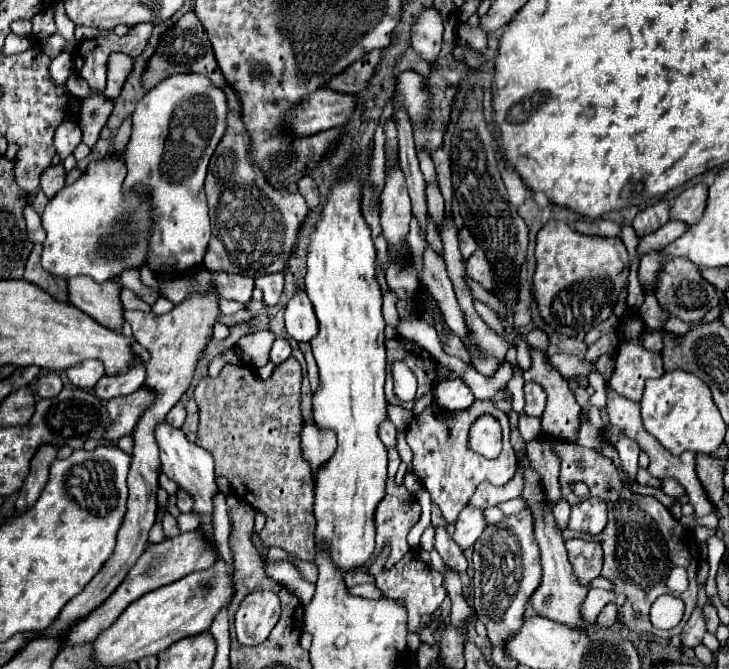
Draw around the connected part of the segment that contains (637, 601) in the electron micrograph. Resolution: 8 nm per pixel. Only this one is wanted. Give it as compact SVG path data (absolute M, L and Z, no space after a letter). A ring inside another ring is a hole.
M552 440L550 446L554 446L554 454L558 454L558 458L562 462L560 464L562 498L570 504L576 504L578 500L570 490L570 482L580 480L580 482L588 484L588 488L590 488L588 496L602 498L608 504L608 524L606 524L604 532L594 536L594 540L598 540L604 550L604 566L602 566L600 576L608 578L614 584L616 594L626 596L626 604L622 604L620 610L632 610L630 612L632 620L626 620L626 624L622 624L622 626L626 626L628 630L632 630L636 634L652 634L656 638L666 638L666 640L674 634L680 634L682 626L686 624L686 620L696 604L696 582L690 582L686 592L676 594L666 586L666 580L674 566L686 568L688 578L696 576L696 570L698 570L698 558L696 558L696 548L694 548L696 540L692 544L690 530L680 526L680 522L670 514L670 510L654 496L632 494L624 486L614 462L610 462L610 458L602 456L598 450L584 448L584 446L572 444L572 442L564 442L564 440ZM662 594L676 594L686 604L682 622L672 630L656 630L648 616L650 606ZM634 610L640 612L638 618L634 618Z

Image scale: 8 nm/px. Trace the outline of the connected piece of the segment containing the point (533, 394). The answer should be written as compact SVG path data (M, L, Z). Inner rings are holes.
M526 382L524 384L524 394L526 394L526 406L524 412L530 416L542 416L544 408L546 408L546 392L540 384L532 384Z

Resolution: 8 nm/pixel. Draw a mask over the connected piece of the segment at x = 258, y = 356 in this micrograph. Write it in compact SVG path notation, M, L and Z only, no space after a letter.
M254 332L238 340L238 348L252 358L254 366L260 368L268 362L270 350L276 336L272 332Z

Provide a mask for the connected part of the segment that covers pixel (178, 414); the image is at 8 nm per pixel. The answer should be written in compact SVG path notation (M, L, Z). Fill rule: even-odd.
M180 402L174 404L174 408L166 414L166 420L168 420L172 426L176 426L176 428L182 428L184 418L186 418L186 408L184 408Z

